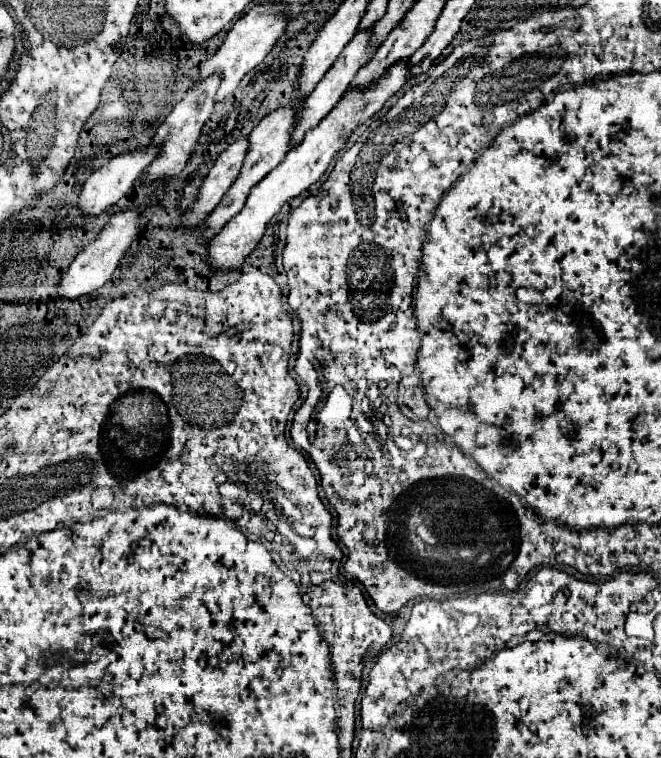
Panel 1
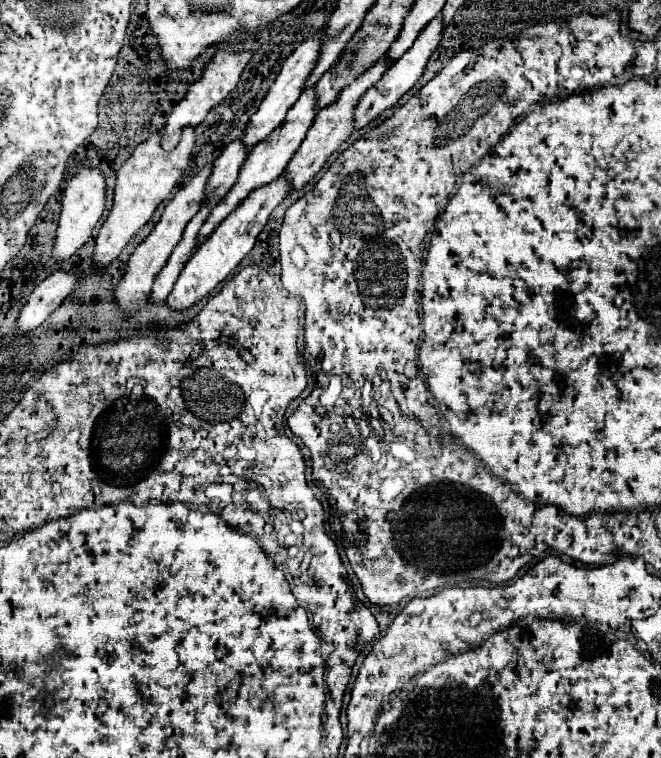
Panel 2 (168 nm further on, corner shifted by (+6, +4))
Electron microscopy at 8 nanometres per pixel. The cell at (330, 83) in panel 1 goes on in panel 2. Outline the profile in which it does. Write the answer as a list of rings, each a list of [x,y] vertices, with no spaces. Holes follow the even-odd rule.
[[[312,88],[310,92],[302,92],[302,96],[300,96],[298,102],[294,104],[294,108],[290,108],[290,112],[286,114],[286,120],[284,120],[262,144],[256,144],[256,146],[248,152],[248,158],[244,160],[244,164],[242,164],[242,168],[240,168],[240,174],[238,174],[236,184],[230,188],[230,192],[226,194],[226,198],[224,198],[220,204],[216,204],[216,206],[212,208],[210,216],[208,216],[206,222],[202,224],[202,228],[200,228],[200,232],[198,232],[198,244],[196,244],[196,246],[200,246],[200,244],[216,230],[216,226],[218,226],[244,198],[248,198],[248,194],[250,194],[252,190],[256,190],[256,188],[260,188],[260,186],[266,186],[266,184],[274,182],[274,180],[280,176],[284,164],[286,164],[286,162],[290,160],[290,156],[296,152],[298,144],[302,144],[302,140],[304,140],[304,136],[306,136],[310,124],[314,122],[314,116],[316,116],[316,112],[314,112],[314,88]]]

